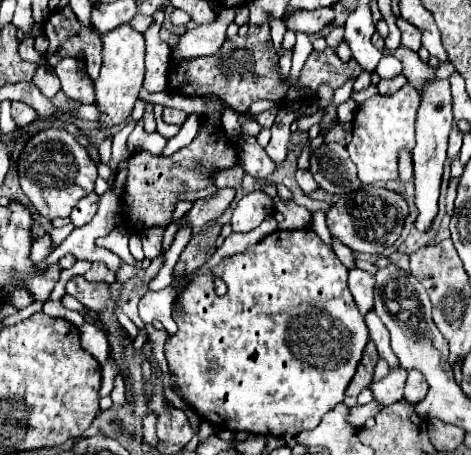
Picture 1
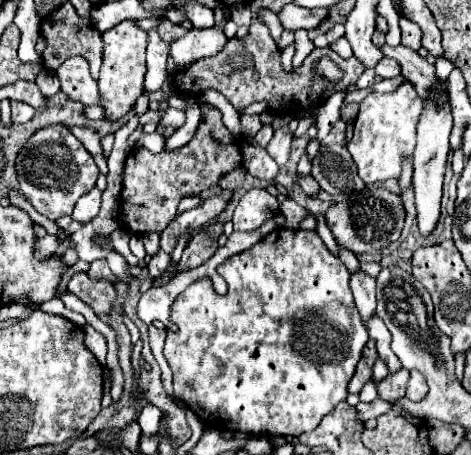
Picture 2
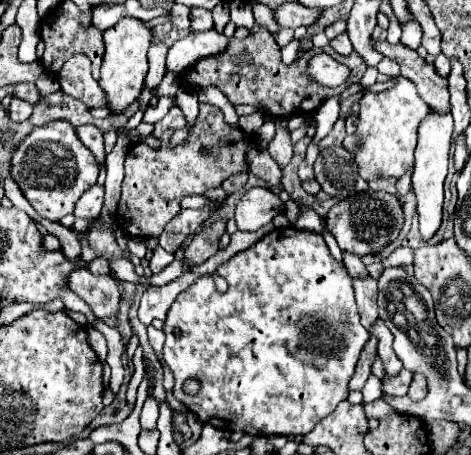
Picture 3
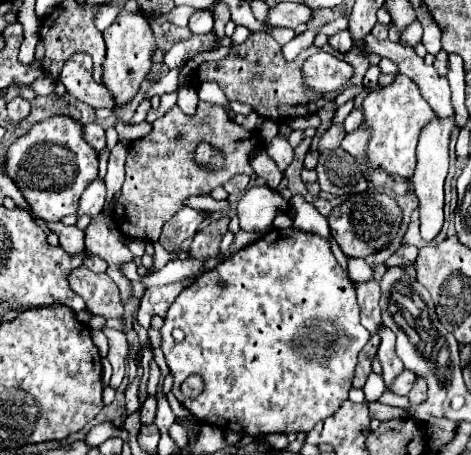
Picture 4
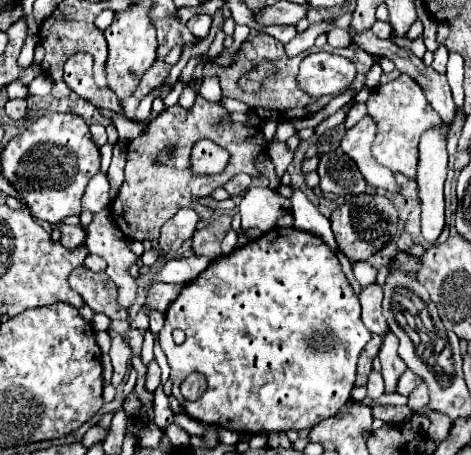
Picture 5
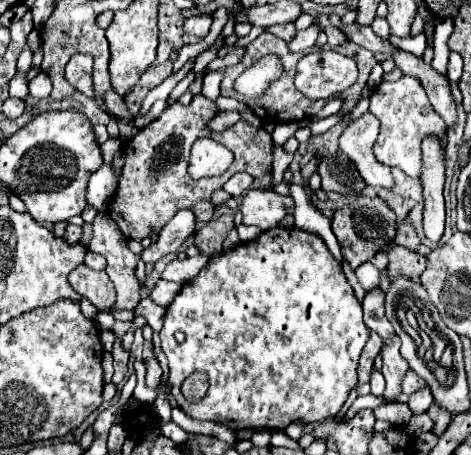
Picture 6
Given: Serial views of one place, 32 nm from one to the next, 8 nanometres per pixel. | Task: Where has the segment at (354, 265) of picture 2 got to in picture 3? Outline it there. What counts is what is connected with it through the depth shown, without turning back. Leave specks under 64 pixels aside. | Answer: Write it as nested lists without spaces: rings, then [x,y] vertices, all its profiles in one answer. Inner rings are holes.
[[[344,254],[344,266],[346,266],[346,270],[348,270],[350,276],[368,276],[366,264],[360,258],[356,258],[356,256]]]

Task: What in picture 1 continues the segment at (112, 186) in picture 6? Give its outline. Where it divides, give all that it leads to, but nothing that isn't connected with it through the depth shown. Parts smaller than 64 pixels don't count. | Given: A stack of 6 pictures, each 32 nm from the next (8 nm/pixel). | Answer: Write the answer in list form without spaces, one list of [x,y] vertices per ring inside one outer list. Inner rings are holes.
[[[90,192],[88,196],[84,196],[84,200],[80,200],[78,206],[74,208],[74,212],[70,214],[72,224],[76,224],[76,226],[88,224],[98,210],[98,202],[100,202],[100,196],[96,192]]]

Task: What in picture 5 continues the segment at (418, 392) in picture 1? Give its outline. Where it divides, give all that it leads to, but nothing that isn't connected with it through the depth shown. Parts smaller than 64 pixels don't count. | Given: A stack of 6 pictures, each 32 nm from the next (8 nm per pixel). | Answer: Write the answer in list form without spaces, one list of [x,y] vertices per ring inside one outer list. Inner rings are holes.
[[[422,382],[408,398],[410,398],[410,400],[408,400],[410,410],[420,412],[420,408],[424,408],[424,404],[428,404],[428,388],[426,388],[426,384]]]

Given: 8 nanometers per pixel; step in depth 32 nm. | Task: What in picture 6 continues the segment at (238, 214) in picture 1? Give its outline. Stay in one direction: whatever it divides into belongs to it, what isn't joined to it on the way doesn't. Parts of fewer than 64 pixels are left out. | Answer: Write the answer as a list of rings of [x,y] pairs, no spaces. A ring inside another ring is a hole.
[[[248,190],[240,210],[244,214],[244,224],[254,224],[266,232],[278,228],[284,216],[294,214],[294,200],[292,196],[282,196],[274,190]]]

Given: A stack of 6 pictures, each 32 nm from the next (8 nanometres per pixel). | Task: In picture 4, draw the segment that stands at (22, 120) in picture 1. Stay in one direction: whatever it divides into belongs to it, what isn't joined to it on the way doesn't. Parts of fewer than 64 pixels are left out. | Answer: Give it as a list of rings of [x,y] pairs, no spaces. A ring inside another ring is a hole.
[[[14,98],[14,100],[10,100],[10,102],[6,104],[6,108],[8,108],[8,118],[10,118],[10,120],[16,120],[16,122],[24,120],[24,118],[30,114],[30,102],[24,100],[24,98]]]

